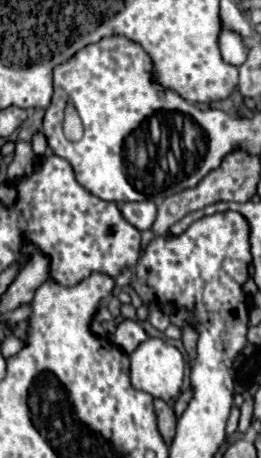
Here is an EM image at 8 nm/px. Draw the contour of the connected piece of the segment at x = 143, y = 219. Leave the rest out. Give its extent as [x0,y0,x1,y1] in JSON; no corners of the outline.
[118,201,156,231]

